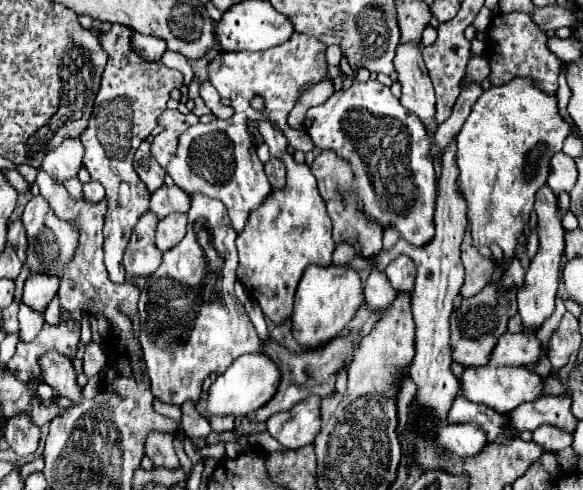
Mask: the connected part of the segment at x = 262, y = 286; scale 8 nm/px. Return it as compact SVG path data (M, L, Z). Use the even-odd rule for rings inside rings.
M259 123L259 133L271 149L271 155L283 157L287 163L287 185L283 189L273 189L263 205L249 213L243 233L235 239L239 251L237 275L249 295L261 305L265 317L273 323L281 323L293 311L293 295L303 271L309 265L329 267L335 243L331 237L331 219L327 217L327 207L311 169L291 159L285 151L287 140L279 129L269 123Z

